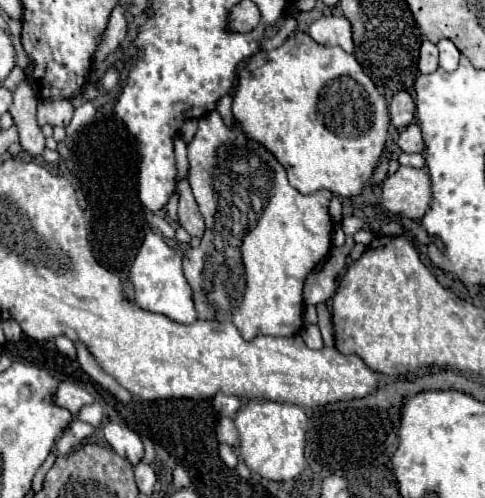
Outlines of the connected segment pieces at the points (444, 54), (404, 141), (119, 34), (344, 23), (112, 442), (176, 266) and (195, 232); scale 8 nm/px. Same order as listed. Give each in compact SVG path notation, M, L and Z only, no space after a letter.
M443 38L437 42L437 48L439 48L439 66L443 70L455 70L459 64L459 56L461 56L461 52L455 48L455 44L451 40Z
M409 124L401 134L399 134L399 148L403 152L423 152L425 144L423 144L423 136L421 136L421 128L417 124Z
M117 6L113 12L111 12L111 18L109 18L109 26L105 30L105 36L95 52L95 60L97 62L103 62L111 52L115 52L115 48L125 40L127 36L127 18L125 18L125 8L123 6Z
M343 14L321 16L311 24L309 36L319 44L333 44L345 48L345 52L353 52L353 30Z
M107 422L103 426L105 432L105 440L109 442L109 446L123 458L127 458L133 466L141 462L143 458L143 444L137 432L129 430L123 424L115 424L115 422Z
M149 232L145 236L145 240L137 252L137 258L131 264L129 278L135 288L135 304L141 306L143 310L165 314L167 318L181 322L181 324L191 324L197 320L193 290L191 290L189 282L185 280L183 268L181 268L181 252L169 248L161 234Z
M187 178L177 180L175 192L179 194L179 224L191 234L191 236L203 236L205 222L197 210L197 202L193 198L191 186Z

